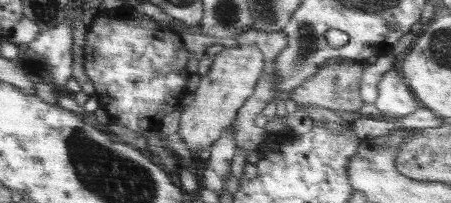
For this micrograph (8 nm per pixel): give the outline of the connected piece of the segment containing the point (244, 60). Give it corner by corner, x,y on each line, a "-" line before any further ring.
240,45
225,48
213,58
212,67
202,76
199,88
195,91
195,101
181,112
178,137
182,137
186,149
192,155
198,149
209,149
220,138
222,130
236,119
239,110
254,92
254,86
263,71
263,56
254,45

